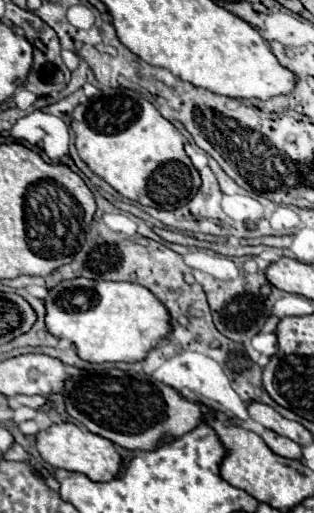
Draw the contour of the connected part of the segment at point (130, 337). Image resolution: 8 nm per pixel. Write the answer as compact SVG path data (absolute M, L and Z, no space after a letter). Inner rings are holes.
M72 278L56 284L48 296L44 298L46 308L46 330L56 338L68 338L78 356L88 362L138 362L148 350L170 334L170 316L166 308L150 290L132 282L106 282L106 280L88 280L88 278Z

